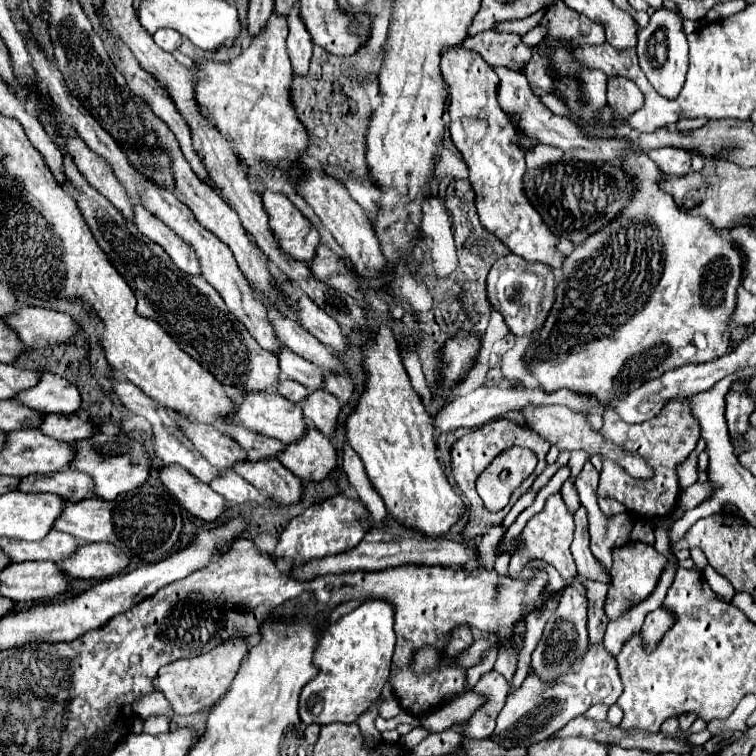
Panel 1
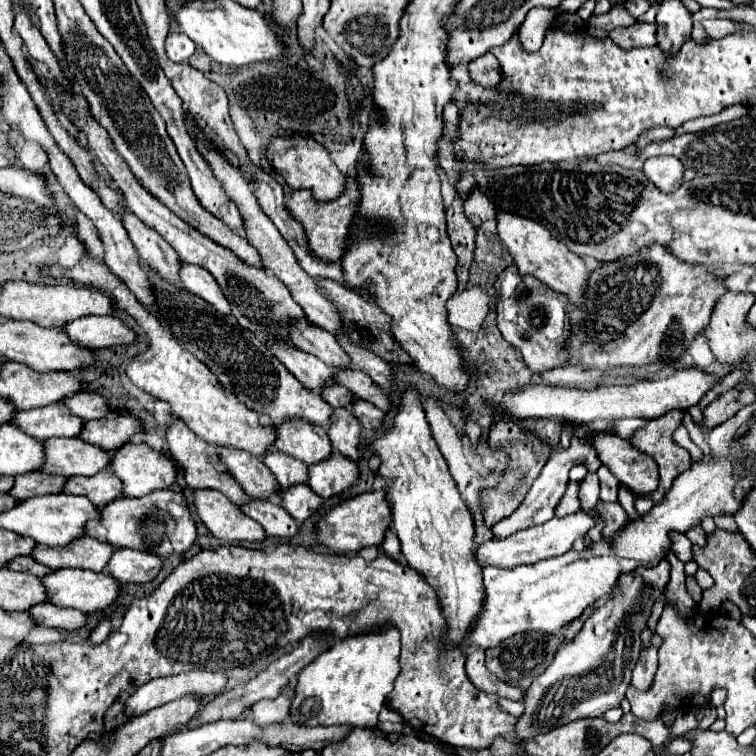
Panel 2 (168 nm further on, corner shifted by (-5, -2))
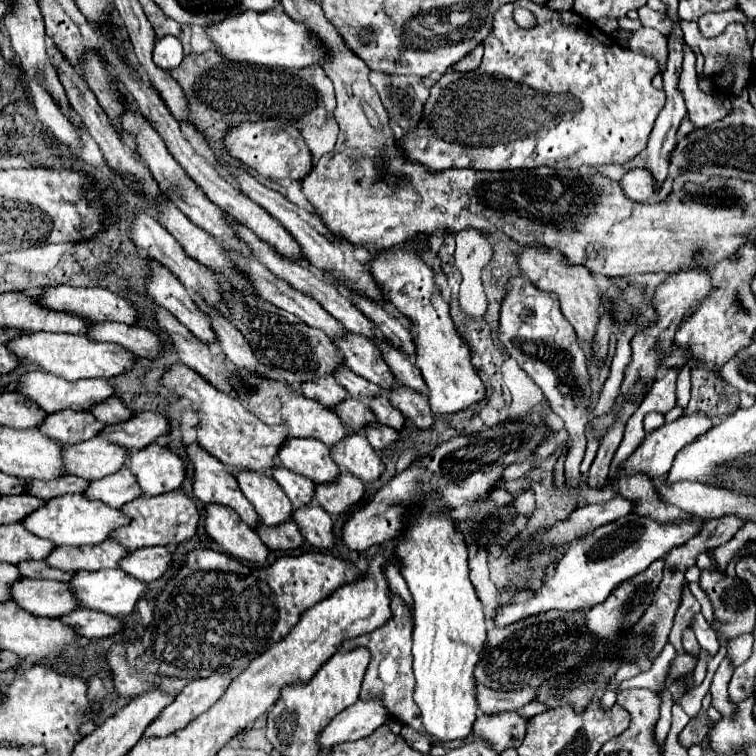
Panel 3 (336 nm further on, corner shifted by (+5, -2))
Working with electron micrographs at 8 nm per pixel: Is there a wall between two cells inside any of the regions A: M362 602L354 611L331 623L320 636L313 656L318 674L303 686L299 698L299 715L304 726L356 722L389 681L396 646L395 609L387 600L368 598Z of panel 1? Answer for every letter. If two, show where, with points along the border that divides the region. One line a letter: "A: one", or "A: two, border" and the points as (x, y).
A: one

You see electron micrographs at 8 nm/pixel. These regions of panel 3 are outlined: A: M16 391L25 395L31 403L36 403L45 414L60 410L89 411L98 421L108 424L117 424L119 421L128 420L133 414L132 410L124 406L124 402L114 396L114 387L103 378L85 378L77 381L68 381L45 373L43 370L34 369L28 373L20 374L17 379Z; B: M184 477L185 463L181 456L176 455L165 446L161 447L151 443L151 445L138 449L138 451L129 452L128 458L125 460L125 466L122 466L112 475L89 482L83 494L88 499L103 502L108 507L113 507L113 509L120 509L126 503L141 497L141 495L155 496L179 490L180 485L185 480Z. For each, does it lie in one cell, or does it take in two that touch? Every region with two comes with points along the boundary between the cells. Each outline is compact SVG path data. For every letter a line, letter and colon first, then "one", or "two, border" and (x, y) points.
A: two, border (113, 396), (110, 395), (94, 403), (89, 410)
B: two, border (126, 465), (135, 480), (143, 494)

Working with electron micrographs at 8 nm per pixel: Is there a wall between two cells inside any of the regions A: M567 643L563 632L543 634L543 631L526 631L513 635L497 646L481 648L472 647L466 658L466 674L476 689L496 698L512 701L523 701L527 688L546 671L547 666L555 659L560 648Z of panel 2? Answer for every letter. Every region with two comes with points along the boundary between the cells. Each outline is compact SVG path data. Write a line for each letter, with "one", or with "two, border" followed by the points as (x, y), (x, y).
A: two, border (485, 650), (484, 665), (487, 669), (507, 684), (525, 690)

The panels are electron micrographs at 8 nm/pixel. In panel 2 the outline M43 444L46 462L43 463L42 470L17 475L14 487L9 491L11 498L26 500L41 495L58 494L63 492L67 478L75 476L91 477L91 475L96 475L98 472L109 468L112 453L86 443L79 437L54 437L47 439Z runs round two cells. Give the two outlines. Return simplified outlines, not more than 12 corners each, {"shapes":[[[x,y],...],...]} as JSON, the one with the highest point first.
{"shapes":[[[79,437],[43,442],[43,473],[96,475],[111,452]],[[41,470],[17,475],[9,495],[26,500],[63,492],[67,478]]]}

